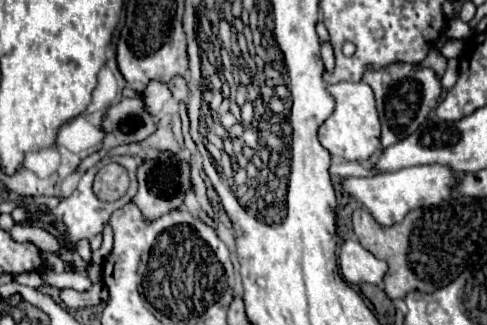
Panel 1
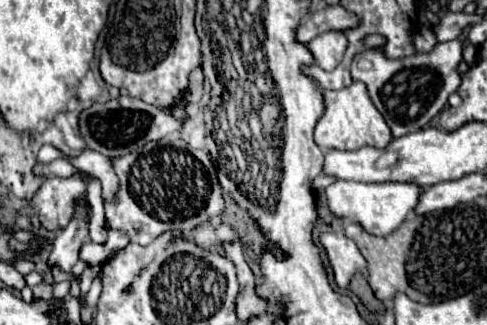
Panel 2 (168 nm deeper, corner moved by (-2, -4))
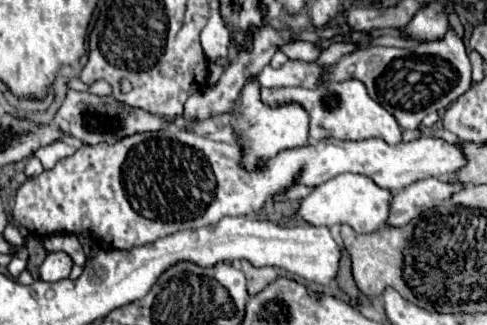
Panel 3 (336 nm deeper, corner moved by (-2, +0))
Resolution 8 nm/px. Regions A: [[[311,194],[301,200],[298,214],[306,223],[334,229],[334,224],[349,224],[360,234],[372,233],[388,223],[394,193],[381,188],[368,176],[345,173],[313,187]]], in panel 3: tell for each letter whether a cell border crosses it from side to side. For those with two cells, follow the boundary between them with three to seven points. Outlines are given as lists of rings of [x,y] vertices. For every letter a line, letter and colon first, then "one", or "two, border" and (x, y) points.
A: one

